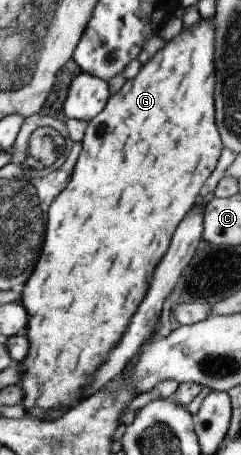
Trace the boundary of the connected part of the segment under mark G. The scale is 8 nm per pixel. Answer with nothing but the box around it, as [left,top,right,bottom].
[16,17,223,420]

